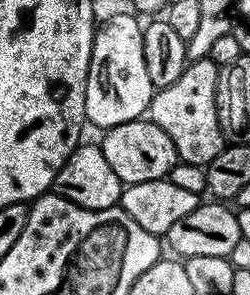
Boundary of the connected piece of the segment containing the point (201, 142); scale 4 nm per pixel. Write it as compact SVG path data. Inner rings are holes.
M212 58L193 59L174 85L161 87L153 94L147 114L164 130L166 137L174 141L174 149L181 163L207 168L208 163L214 161L214 157L218 157L220 150L226 146L216 108L219 72L220 68Z

